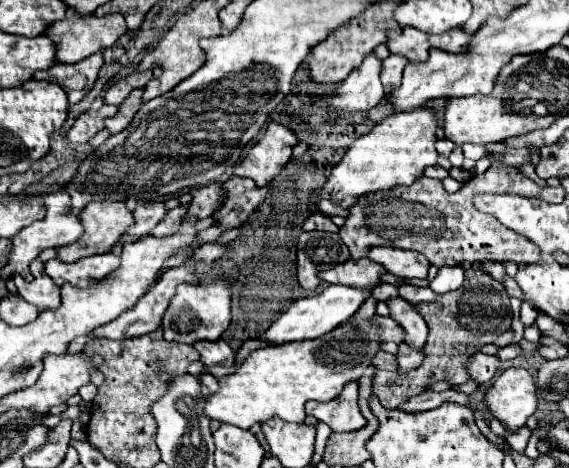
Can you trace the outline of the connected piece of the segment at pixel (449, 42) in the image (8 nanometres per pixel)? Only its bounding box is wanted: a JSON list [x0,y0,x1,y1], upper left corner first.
[437,27,471,53]

